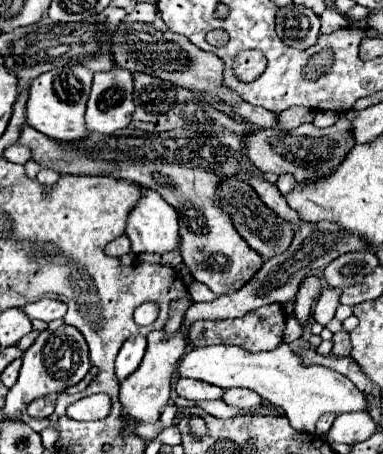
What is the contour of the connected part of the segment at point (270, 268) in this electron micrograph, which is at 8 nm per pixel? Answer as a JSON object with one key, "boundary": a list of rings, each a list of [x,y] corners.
{"boundary":[[[303,222],[297,228],[297,232],[293,236],[293,242],[287,248],[287,252],[267,260],[259,268],[259,272],[243,288],[239,288],[233,294],[217,296],[217,300],[207,302],[207,304],[191,304],[189,310],[185,312],[181,330],[189,328],[197,320],[215,320],[215,322],[219,322],[219,320],[229,320],[229,318],[245,316],[247,312],[251,312],[251,310],[255,310],[259,306],[265,306],[265,304],[273,304],[273,302],[285,304],[287,300],[295,298],[301,280],[309,272],[313,272],[317,268],[325,268],[337,256],[347,254],[347,252],[355,252],[355,250],[365,250],[365,242],[359,236],[355,236],[351,232],[345,232],[337,224],[333,224],[333,222],[315,222],[315,224]]]}

